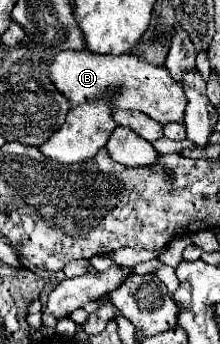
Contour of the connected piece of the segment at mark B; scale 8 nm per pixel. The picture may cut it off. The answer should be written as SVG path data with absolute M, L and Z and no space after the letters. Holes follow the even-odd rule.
M66 49L58 53L54 61L50 63L50 81L74 107L86 101L106 99L108 103L112 103L112 107L138 109L158 123L184 119L186 97L180 83L170 77L166 67L150 65L146 59L140 59L132 53L96 55L88 49L82 49L82 51ZM108 91L114 91L114 95L106 97Z

